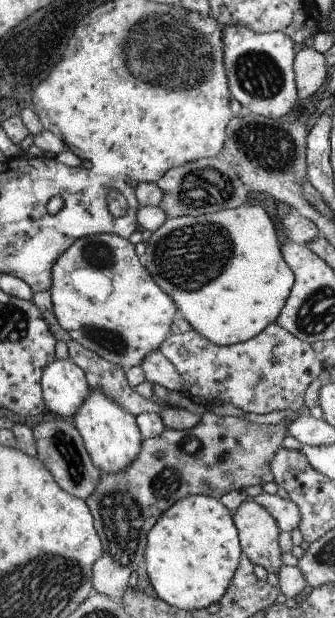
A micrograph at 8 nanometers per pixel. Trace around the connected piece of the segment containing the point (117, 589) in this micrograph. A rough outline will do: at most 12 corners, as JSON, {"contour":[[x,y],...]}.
{"contour":[[205,413],[142,440],[86,505],[124,596],[179,499],[274,482],[286,426]]}

